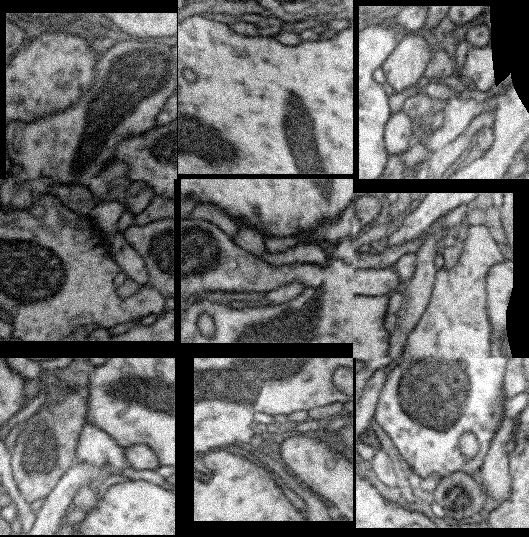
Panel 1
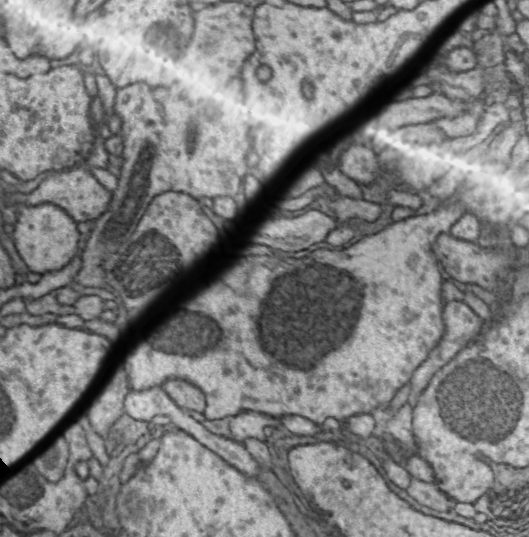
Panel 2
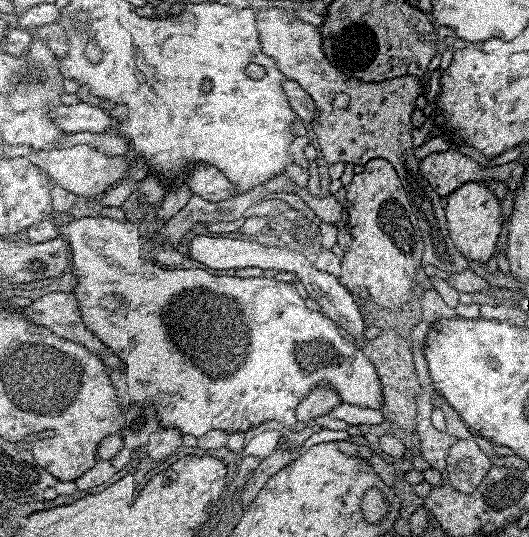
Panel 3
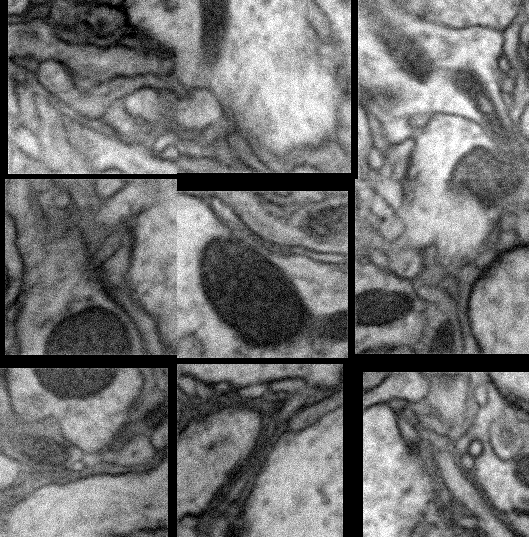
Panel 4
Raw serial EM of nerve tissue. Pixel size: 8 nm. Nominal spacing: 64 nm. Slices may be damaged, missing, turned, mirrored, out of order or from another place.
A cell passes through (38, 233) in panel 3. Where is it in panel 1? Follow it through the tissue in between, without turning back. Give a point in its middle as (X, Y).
(406, 265)

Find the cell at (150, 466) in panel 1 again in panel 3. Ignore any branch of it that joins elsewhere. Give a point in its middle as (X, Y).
(318, 402)

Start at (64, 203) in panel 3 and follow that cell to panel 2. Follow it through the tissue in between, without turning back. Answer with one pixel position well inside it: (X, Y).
(451, 182)

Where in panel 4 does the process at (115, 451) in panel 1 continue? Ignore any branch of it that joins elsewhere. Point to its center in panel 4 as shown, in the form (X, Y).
(405, 382)

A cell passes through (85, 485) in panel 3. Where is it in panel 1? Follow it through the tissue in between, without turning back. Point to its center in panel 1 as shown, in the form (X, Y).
(382, 466)

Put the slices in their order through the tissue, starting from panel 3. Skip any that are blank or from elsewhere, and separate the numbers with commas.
3, 2, 4, 1

